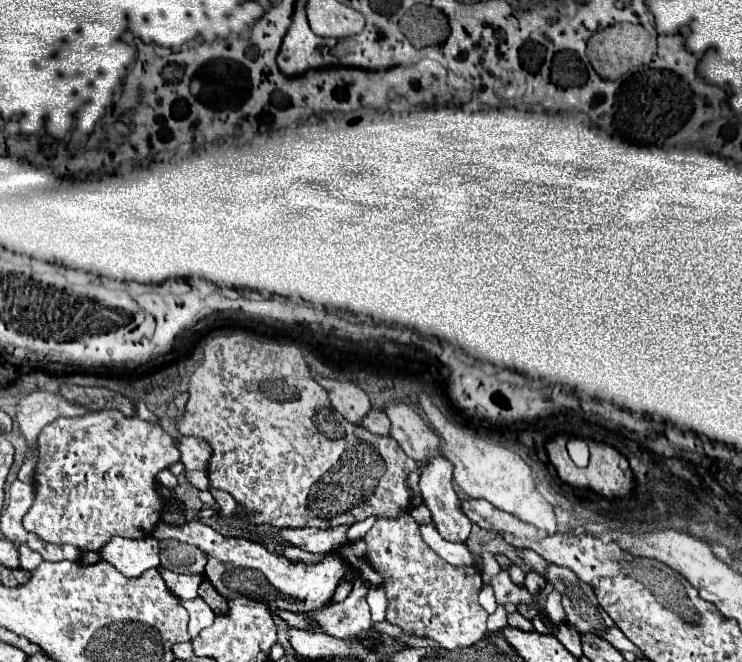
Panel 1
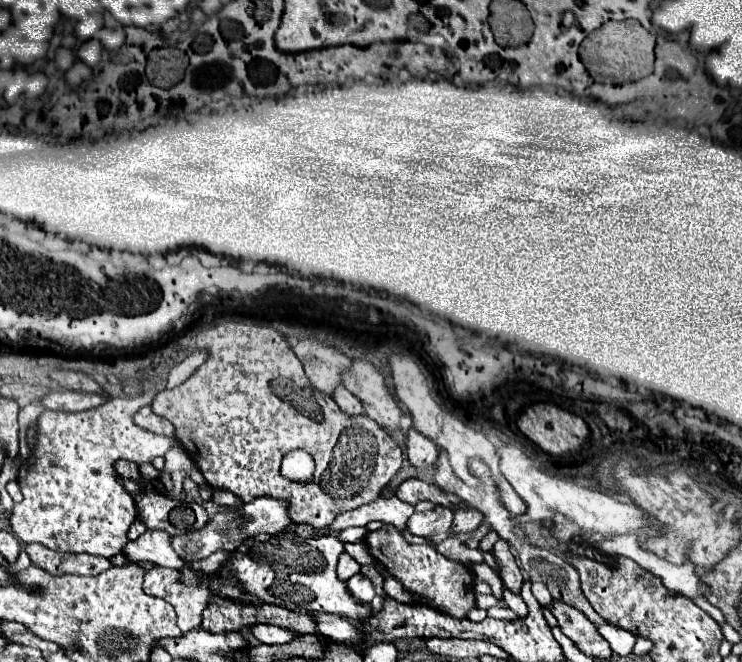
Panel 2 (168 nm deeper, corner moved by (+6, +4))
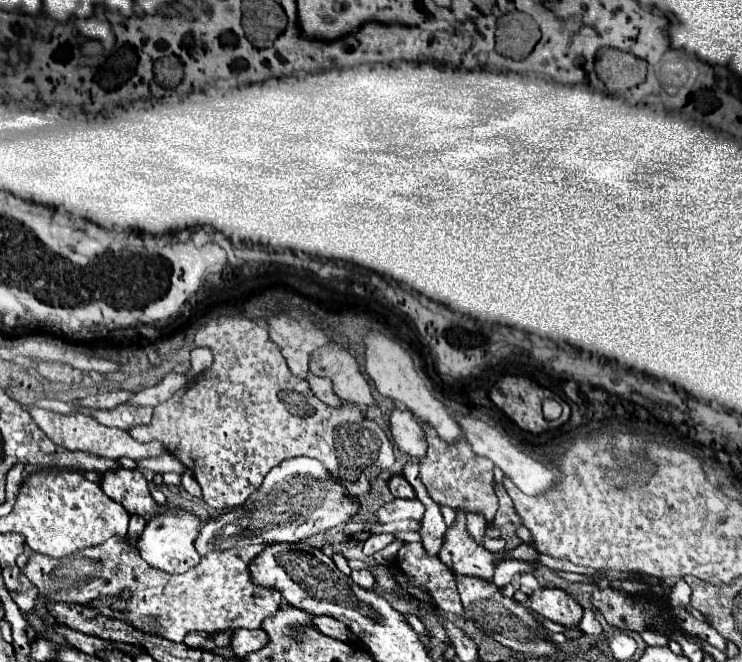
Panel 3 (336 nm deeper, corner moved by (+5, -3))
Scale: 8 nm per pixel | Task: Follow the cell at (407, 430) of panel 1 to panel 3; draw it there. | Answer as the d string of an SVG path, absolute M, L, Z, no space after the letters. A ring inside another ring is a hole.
M328 343L310 355L310 373L328 377L334 393L354 405L376 405L370 385L362 375L356 359L338 343Z

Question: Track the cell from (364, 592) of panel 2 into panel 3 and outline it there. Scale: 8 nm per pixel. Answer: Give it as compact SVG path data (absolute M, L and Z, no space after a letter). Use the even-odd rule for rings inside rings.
M362 569L362 571L352 571L352 579L360 585L360 587L366 587L366 589L372 589L374 585L374 577L368 569Z

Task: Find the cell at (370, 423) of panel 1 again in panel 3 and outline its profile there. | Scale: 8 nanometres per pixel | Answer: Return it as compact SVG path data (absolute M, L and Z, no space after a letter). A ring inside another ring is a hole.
M306 375L306 381L308 381L308 385L310 385L310 389L316 393L316 397L320 397L324 403L328 403L328 405L340 405L342 401L334 395L334 391L332 391L332 383L330 381L326 381L326 379L320 379L320 377L316 377L316 375Z

